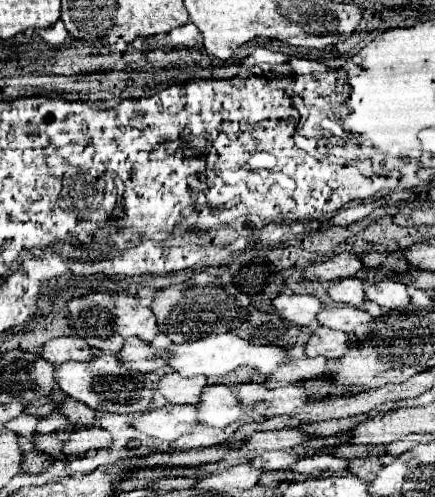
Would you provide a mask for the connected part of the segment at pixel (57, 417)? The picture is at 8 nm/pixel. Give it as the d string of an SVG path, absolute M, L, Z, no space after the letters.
M53 411L47 417L39 419L39 429L35 429L35 433L57 433L57 431L65 431L67 425L69 425L67 419L61 413Z

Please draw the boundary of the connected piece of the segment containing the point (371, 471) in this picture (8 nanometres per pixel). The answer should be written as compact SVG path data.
M377 457L351 459L351 461L347 463L347 471L349 471L351 475L355 475L355 477L363 479L363 481L373 481L381 467L383 467L383 465L379 463L379 459L377 459Z

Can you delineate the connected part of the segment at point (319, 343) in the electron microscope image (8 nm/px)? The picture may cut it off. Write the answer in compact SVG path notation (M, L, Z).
M317 327L309 341L305 343L305 355L307 357L317 357L317 355L323 355L327 359L337 359L341 355L347 353L349 349L349 341L345 337L343 331L333 331L333 329L327 329L327 327Z

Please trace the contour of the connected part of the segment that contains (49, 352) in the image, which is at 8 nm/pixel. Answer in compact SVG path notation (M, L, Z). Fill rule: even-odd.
M55 337L39 349L39 357L53 365L59 365L65 361L89 361L93 355L89 351L89 345L79 337Z

